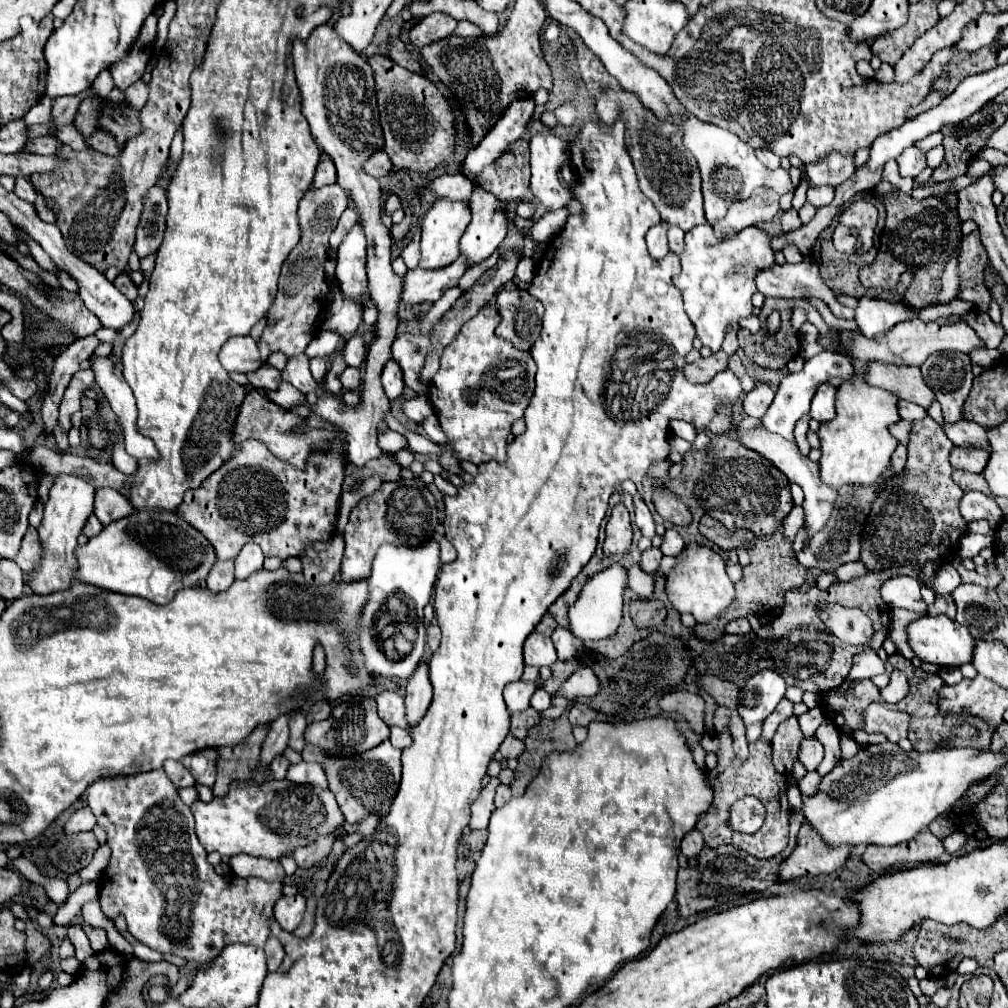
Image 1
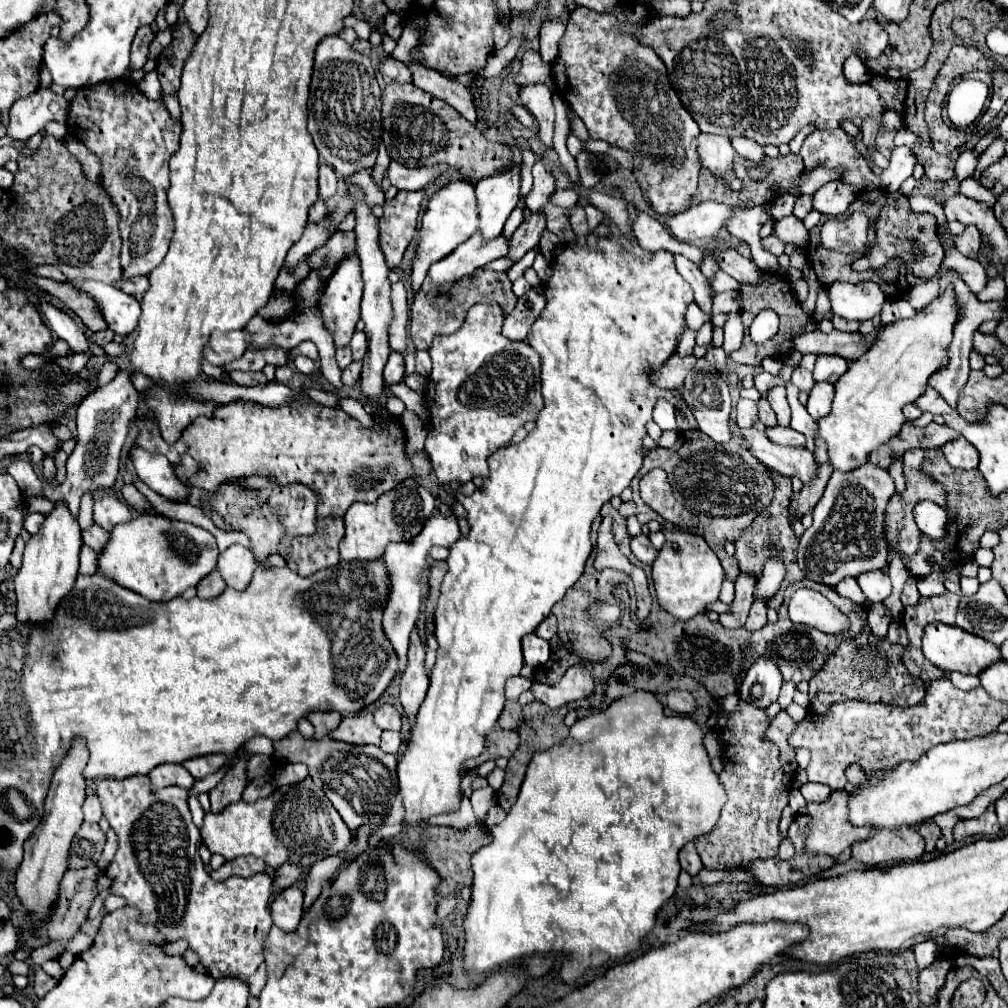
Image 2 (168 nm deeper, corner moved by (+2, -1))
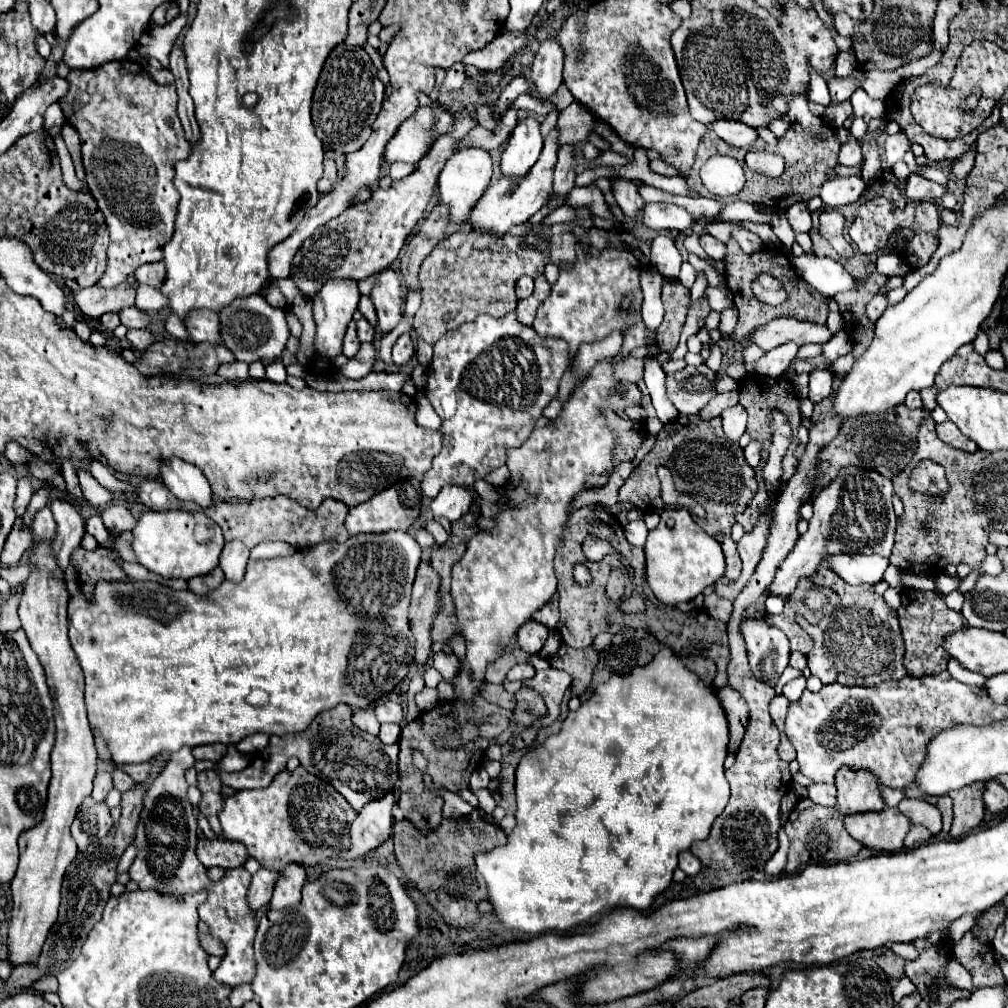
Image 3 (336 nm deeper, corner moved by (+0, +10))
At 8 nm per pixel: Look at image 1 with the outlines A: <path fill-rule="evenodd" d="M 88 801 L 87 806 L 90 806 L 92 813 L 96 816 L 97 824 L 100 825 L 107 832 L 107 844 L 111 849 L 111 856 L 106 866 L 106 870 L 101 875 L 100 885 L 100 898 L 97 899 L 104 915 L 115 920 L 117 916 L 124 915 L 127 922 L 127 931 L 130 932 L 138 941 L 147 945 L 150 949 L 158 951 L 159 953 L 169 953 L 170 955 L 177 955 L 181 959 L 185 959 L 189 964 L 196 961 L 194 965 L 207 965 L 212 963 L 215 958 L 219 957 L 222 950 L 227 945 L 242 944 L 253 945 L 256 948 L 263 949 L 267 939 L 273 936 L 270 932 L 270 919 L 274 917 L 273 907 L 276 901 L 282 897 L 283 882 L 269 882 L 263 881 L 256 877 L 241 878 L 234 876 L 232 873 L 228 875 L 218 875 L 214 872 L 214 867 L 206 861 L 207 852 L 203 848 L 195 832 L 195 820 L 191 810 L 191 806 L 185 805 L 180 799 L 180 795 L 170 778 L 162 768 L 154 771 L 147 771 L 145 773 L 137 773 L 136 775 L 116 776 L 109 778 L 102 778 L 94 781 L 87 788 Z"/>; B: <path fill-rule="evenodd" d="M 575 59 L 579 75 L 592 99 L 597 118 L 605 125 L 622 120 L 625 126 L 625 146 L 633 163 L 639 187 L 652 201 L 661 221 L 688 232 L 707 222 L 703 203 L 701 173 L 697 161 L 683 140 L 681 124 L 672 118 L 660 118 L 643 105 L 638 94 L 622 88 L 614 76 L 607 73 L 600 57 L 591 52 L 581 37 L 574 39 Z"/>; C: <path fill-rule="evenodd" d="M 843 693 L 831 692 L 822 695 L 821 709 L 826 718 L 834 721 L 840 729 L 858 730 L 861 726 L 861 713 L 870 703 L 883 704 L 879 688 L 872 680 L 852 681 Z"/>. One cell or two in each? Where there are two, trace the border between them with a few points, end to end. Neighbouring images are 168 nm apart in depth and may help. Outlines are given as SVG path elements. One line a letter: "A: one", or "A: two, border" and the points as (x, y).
A: one
B: one
C: one

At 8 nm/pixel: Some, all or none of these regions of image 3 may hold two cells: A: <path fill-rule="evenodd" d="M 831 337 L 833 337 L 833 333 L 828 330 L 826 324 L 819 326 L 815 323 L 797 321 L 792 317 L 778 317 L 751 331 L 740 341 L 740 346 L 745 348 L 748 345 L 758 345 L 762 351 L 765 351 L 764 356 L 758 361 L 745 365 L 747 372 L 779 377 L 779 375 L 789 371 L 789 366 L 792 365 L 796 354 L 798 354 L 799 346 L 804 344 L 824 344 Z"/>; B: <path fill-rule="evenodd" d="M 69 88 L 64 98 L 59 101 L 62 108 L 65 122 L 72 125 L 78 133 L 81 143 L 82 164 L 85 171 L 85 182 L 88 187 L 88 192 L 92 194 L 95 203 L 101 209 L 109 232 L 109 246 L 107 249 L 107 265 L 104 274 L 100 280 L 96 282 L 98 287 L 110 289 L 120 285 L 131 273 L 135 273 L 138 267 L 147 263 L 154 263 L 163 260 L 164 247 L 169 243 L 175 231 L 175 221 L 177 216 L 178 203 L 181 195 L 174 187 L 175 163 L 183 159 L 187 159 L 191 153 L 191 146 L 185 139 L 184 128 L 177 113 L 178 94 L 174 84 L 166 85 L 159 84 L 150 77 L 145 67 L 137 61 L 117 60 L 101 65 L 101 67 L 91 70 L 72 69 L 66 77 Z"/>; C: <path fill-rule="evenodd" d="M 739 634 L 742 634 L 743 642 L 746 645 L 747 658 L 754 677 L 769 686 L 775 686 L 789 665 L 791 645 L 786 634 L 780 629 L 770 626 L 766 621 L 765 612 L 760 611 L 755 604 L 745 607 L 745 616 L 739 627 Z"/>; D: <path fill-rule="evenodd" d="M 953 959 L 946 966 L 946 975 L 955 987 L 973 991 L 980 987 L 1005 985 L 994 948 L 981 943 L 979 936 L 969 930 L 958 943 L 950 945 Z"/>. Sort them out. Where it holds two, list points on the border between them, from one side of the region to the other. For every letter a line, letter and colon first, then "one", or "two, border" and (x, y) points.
A: two, border (798, 346), (793, 341), (787, 341), (765, 352)
B: one
C: one
D: two, border (953, 959), (957, 960), (970, 973), (972, 984), (975, 987)

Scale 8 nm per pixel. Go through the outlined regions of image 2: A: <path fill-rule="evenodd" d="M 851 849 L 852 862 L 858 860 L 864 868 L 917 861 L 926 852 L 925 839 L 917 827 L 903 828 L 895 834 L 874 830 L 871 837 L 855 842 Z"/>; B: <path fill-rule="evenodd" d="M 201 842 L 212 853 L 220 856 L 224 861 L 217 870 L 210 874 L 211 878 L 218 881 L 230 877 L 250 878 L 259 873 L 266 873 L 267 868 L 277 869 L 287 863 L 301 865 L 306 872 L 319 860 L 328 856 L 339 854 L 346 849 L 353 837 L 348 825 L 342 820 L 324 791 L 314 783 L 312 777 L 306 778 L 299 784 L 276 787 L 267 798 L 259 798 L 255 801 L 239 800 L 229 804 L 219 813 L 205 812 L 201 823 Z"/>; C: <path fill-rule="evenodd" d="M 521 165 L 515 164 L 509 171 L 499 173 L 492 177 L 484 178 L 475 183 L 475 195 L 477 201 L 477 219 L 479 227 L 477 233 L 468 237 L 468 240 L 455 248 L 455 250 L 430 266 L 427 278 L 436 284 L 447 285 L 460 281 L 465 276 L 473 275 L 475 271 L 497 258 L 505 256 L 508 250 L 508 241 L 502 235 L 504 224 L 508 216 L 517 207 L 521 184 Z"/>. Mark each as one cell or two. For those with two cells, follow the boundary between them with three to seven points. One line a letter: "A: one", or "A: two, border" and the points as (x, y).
A: one
B: two, border (224, 860), (243, 855), (253, 855), (261, 857), (268, 866)
C: two, border (477, 233), (483, 240), (493, 240), (501, 235)

